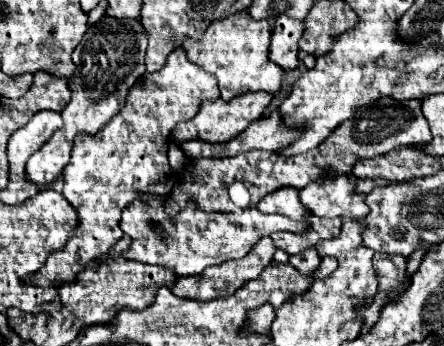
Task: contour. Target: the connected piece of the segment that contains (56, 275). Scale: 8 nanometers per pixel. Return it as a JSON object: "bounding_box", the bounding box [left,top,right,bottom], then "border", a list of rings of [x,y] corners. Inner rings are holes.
{"bounding_box":[30,48,220,286],"border":[[[176,48],[174,52],[168,54],[168,60],[162,66],[162,70],[144,74],[130,88],[124,108],[110,122],[106,122],[96,134],[78,132],[74,140],[74,148],[72,148],[72,158],[62,172],[64,174],[62,194],[80,214],[80,224],[76,232],[72,234],[72,238],[68,240],[68,244],[60,252],[54,252],[46,260],[44,268],[40,268],[34,276],[30,276],[32,284],[36,286],[56,284],[58,286],[64,282],[72,282],[76,274],[84,270],[84,264],[88,264],[88,260],[94,260],[96,256],[100,256],[100,252],[108,252],[120,240],[120,228],[118,228],[120,212],[136,198],[138,192],[168,194],[174,188],[174,176],[168,164],[168,150],[166,150],[166,142],[168,142],[172,128],[176,128],[180,122],[192,120],[204,100],[218,100],[218,98],[220,98],[220,90],[218,90],[216,78],[204,72],[202,68],[196,68],[196,64],[186,60],[184,50]]]}

